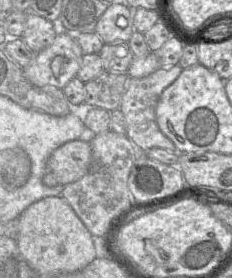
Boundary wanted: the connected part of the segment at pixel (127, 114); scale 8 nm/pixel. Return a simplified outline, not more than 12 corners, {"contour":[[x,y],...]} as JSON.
{"contour":[[179,64],[129,78],[119,109],[126,135],[142,150],[175,144],[156,123],[163,90],[182,72]]}

